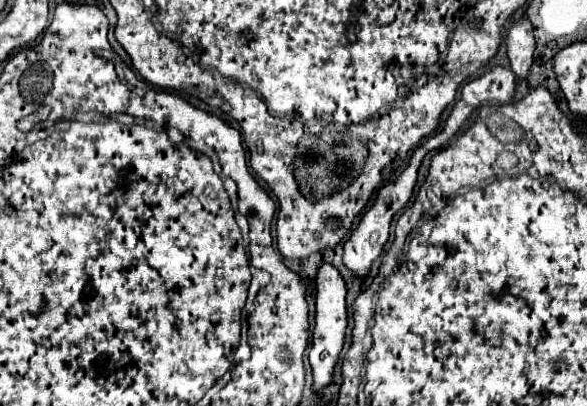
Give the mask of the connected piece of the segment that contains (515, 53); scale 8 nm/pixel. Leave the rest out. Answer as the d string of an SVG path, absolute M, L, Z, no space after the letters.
M523 19L515 23L507 35L507 57L511 61L511 71L515 73L517 81L527 79L535 51L535 37L533 25Z

